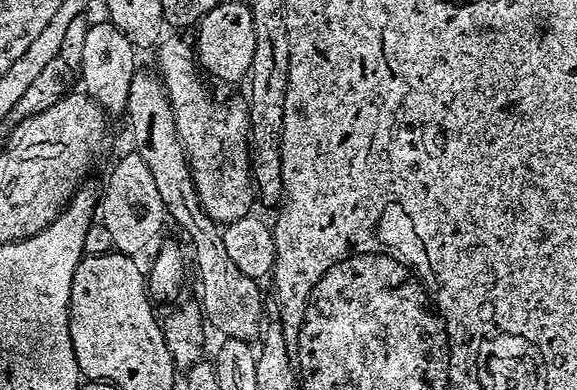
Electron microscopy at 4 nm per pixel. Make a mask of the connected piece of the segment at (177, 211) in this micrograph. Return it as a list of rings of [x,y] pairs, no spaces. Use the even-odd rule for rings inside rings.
[[[138,69],[131,77],[131,89],[127,93],[127,105],[123,112],[124,118],[129,118],[129,127],[133,130],[133,143],[135,154],[143,157],[147,161],[147,169],[151,169],[151,177],[155,177],[155,186],[159,189],[159,197],[163,197],[165,214],[170,220],[173,219],[189,234],[189,239],[193,242],[193,255],[191,257],[197,261],[197,275],[201,278],[201,296],[199,302],[203,308],[203,314],[208,326],[217,331],[222,331],[222,336],[231,339],[243,339],[253,341],[262,334],[263,322],[261,323],[261,291],[258,280],[247,277],[247,273],[242,273],[227,253],[227,248],[223,245],[221,236],[222,228],[217,220],[213,219],[201,208],[201,202],[197,196],[197,190],[193,184],[193,173],[189,169],[189,160],[185,157],[185,146],[181,143],[181,138],[177,135],[177,118],[173,112],[173,106],[169,100],[169,94],[165,88],[165,82],[161,79],[156,70],[144,71]]]

